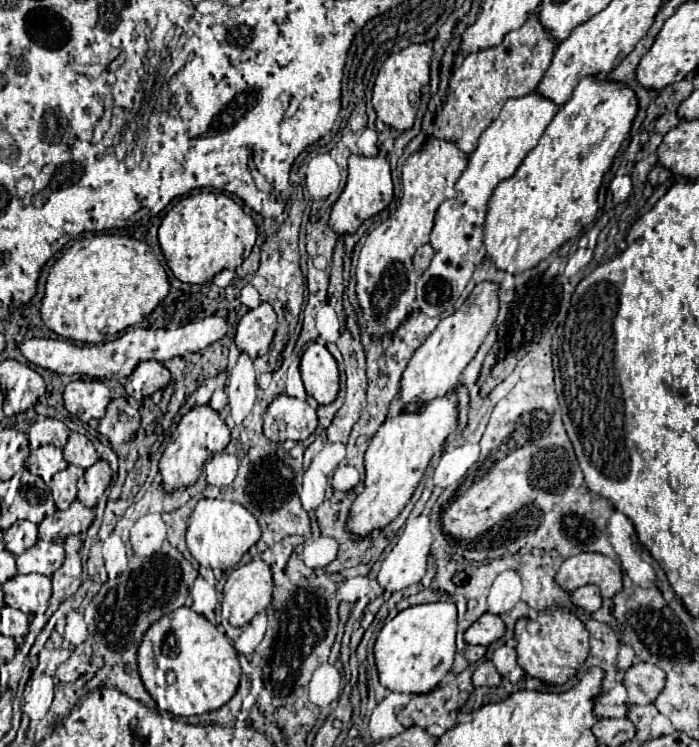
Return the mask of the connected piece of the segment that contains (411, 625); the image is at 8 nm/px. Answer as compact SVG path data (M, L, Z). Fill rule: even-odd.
M450 601L414 605L388 621L374 645L380 683L390 691L420 695L432 691L452 669L456 653L456 605Z

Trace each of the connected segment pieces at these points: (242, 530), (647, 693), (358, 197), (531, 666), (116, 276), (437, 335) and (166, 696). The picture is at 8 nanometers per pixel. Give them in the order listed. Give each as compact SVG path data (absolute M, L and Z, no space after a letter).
M200 499L196 503L194 513L190 515L186 531L186 545L190 555L202 567L222 569L222 571L234 567L242 559L242 555L252 545L256 545L258 539L260 539L260 527L256 517L240 503L224 499Z
M634 663L624 673L624 687L628 689L628 699L634 705L648 705L654 703L658 693L664 689L666 673L652 663Z
M350 155L350 159L348 159L348 181L346 181L342 195L338 197L338 201L332 207L330 229L338 235L356 233L356 229L366 219L374 217L382 209L386 209L390 205L392 197L394 197L394 185L392 185L392 177L390 177L388 159L382 155L376 155L376 157Z
M564 609L538 615L534 621L524 617L516 623L516 653L526 675L550 685L564 685L572 679L588 657L588 633L582 621Z
M95 233L76 241L50 267L40 311L56 335L76 343L100 343L148 317L168 291L168 275L144 241Z
M482 281L472 289L472 293L460 305L458 311L454 311L450 317L444 317L438 323L438 327L430 333L430 337L416 349L402 375L400 381L402 409L422 409L426 401L442 397L448 393L448 389L454 389L458 385L462 371L472 361L472 357L476 355L478 347L482 345L482 341L486 339L488 331L496 321L498 305L500 305L498 283Z
M190 607L164 615L146 631L138 649L138 671L158 707L180 717L220 709L236 693L242 675L230 639Z

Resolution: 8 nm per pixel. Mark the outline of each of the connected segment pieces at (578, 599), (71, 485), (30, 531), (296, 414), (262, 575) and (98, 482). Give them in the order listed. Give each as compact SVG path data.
M584 585L584 587L574 589L570 593L570 599L576 607L580 607L588 615L598 611L600 605L602 605L602 597L598 597L598 587L596 585Z
M68 465L64 471L58 471L52 477L50 489L52 489L52 495L54 495L56 507L60 511L68 509L70 503L76 499L76 481L78 481L78 475L76 475L74 465Z
M16 521L6 533L4 533L4 545L10 553L20 555L26 549L35 545L38 537L38 525L30 521Z
M278 395L264 413L264 435L274 441L304 441L318 427L316 409L306 401Z
M250 561L236 567L226 585L222 599L222 613L232 627L244 627L254 615L266 611L272 603L272 571L264 561Z
M96 461L90 469L86 469L82 483L78 481L78 501L86 507L94 507L98 499L104 497L104 491L112 483L112 469L106 461Z

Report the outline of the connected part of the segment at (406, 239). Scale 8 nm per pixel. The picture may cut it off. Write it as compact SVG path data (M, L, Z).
M430 139L424 149L406 159L402 167L404 195L400 207L396 209L394 217L384 221L368 235L356 267L356 293L364 311L368 333L372 337L384 337L390 333L390 329L398 329L398 321L412 311L416 283L420 279L412 265L412 255L418 247L422 247L422 243L428 243L436 209L446 197L454 197L454 185L466 165L468 155L462 153L454 141L446 139Z

